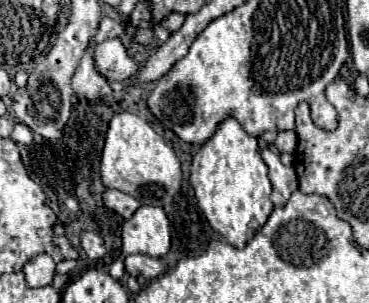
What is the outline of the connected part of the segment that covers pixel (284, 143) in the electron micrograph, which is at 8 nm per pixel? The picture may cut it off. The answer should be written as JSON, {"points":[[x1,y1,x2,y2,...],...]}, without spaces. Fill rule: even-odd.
{"points":[[283,130,277,134,277,140,275,140,275,146,279,152,287,152,287,154,293,154,295,148,297,148,297,134,293,130]]}

